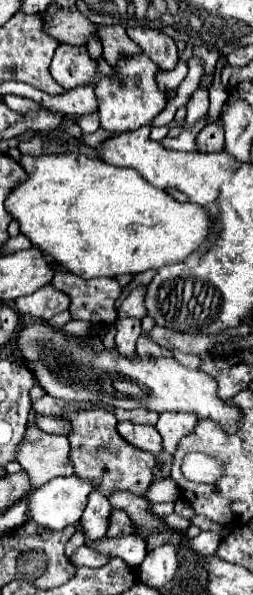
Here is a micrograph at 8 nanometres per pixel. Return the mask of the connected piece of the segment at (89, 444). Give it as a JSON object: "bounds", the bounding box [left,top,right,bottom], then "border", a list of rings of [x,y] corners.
{"bounds":[62,408,156,496],"border":[[[94,408],[82,410],[72,414],[62,414],[72,422],[70,438],[70,460],[74,464],[76,476],[94,484],[94,490],[102,492],[104,496],[112,496],[116,490],[128,490],[134,494],[144,494],[154,480],[154,464],[156,458],[148,452],[142,452],[134,446],[128,446],[116,432],[116,416],[112,410]]]}

